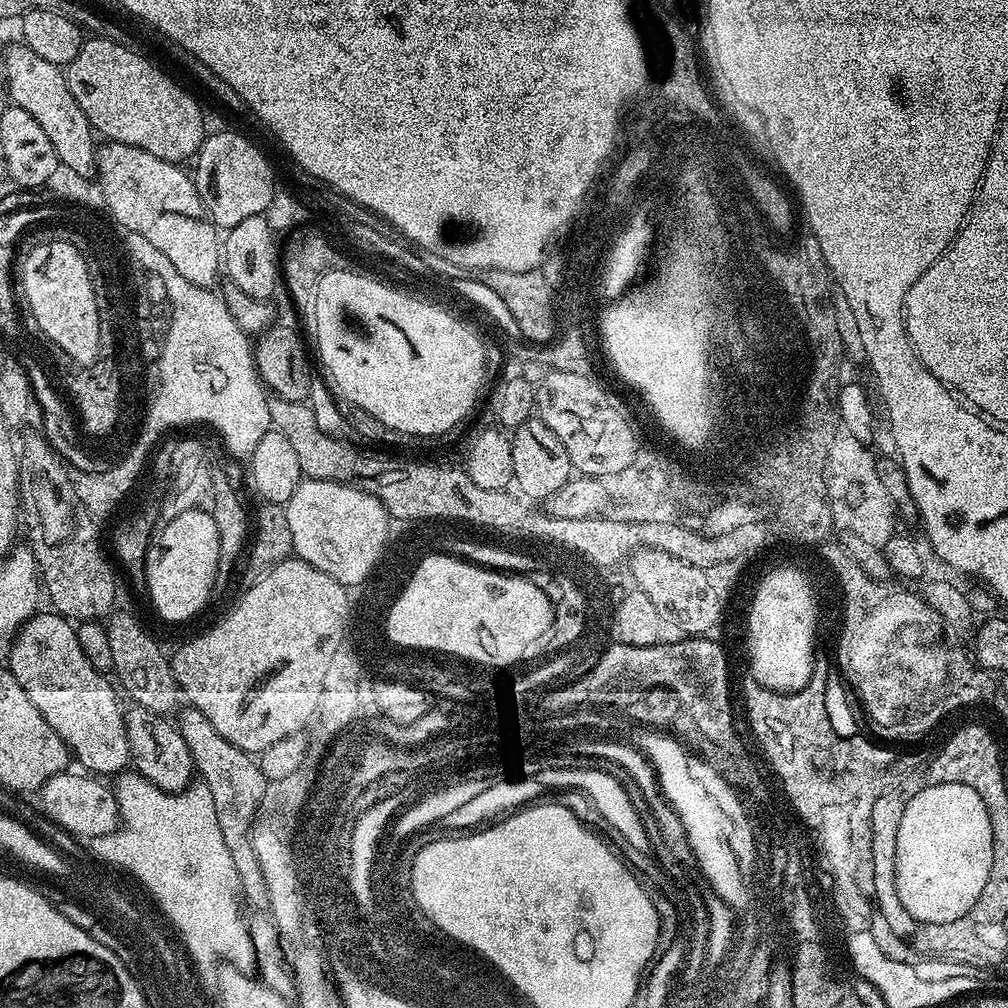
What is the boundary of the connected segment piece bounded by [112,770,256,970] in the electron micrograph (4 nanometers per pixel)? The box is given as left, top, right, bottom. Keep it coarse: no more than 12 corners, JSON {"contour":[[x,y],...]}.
{"contour":[[114,782],[115,861],[189,957],[251,969],[240,879],[204,783]]}

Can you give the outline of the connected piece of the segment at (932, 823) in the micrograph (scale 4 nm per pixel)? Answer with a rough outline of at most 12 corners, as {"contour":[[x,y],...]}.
{"contour":[[970,786],[906,802],[896,889],[918,922],[962,918],[993,862]]}

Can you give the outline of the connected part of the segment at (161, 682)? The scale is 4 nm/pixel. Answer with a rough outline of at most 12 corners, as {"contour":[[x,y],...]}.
{"contour":[[113,611],[113,673],[137,707],[169,715],[182,694],[139,620]]}

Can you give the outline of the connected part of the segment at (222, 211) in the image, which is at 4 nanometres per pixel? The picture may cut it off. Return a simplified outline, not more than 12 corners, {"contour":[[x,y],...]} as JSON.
{"contour":[[235,130],[209,135],[194,179],[217,229],[263,216],[272,164]]}

